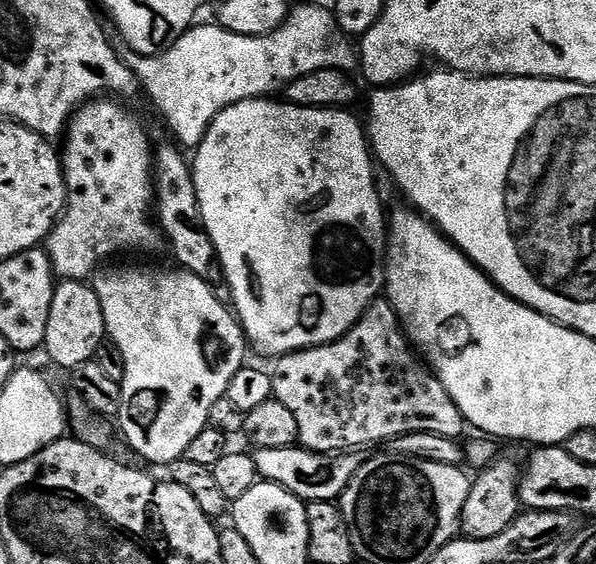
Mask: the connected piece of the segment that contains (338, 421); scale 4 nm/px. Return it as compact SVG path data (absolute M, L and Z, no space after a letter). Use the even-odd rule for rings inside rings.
M380 297L374 303L371 303L369 309L365 309L365 313L359 318L359 323L353 325L353 329L342 335L337 341L326 343L324 347L310 347L304 351L294 351L288 355L280 355L274 360L274 363L275 368L270 368L269 371L274 398L279 399L281 405L285 405L285 409L289 409L293 413L293 418L297 420L299 443L306 447L308 451L316 451L322 455L355 453L360 450L358 447L371 447L374 443L388 442L387 444L390 444L394 440L415 433L431 433L436 434L437 437L449 437L458 440L463 427L465 428L463 414L457 409L453 397L449 397L445 385L441 385L441 381L435 376L434 371L413 350L407 336L403 334L403 326L399 323L397 313L391 308L391 304L387 302L386 298Z

